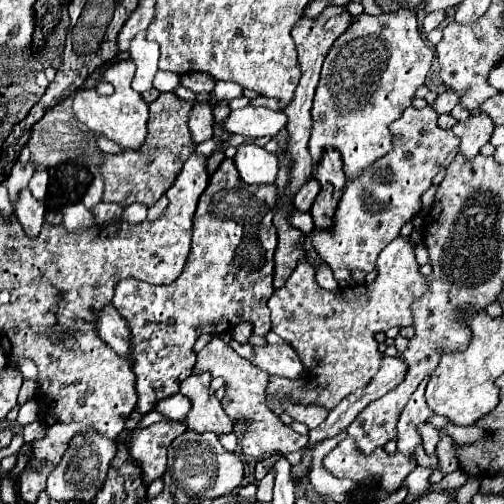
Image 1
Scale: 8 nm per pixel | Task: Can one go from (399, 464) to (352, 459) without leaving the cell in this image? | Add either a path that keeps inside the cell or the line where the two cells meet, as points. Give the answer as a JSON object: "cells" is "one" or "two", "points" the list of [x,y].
{"cells":"one","points":[[375,462]]}

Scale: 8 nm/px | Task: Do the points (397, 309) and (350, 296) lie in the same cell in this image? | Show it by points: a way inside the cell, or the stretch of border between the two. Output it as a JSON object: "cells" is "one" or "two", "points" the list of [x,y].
{"cells":"one","points":[[381,308],[371,308]]}

